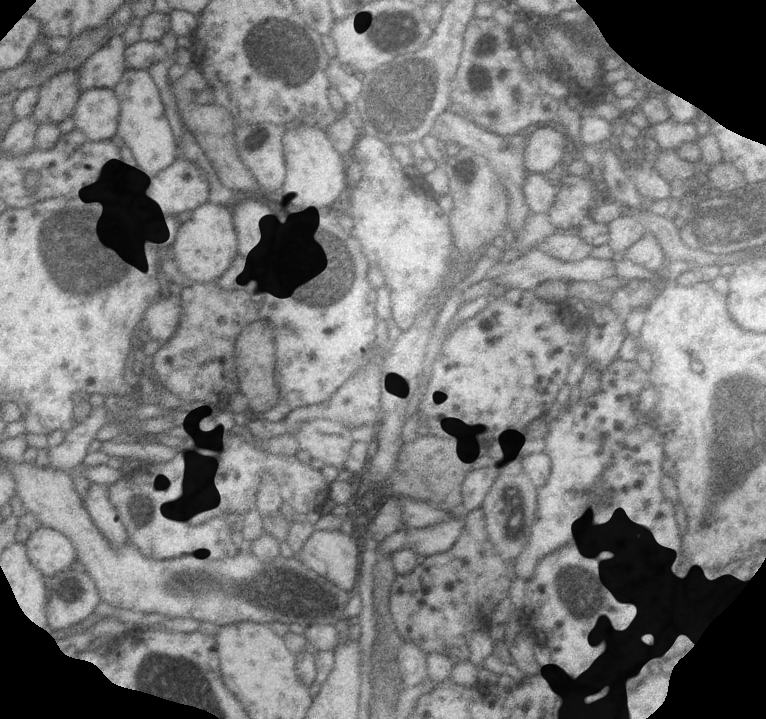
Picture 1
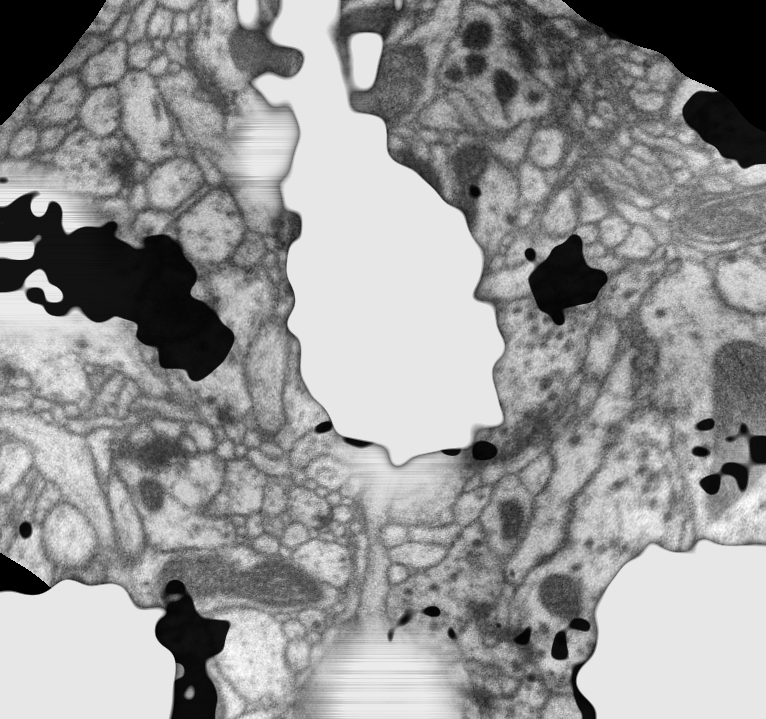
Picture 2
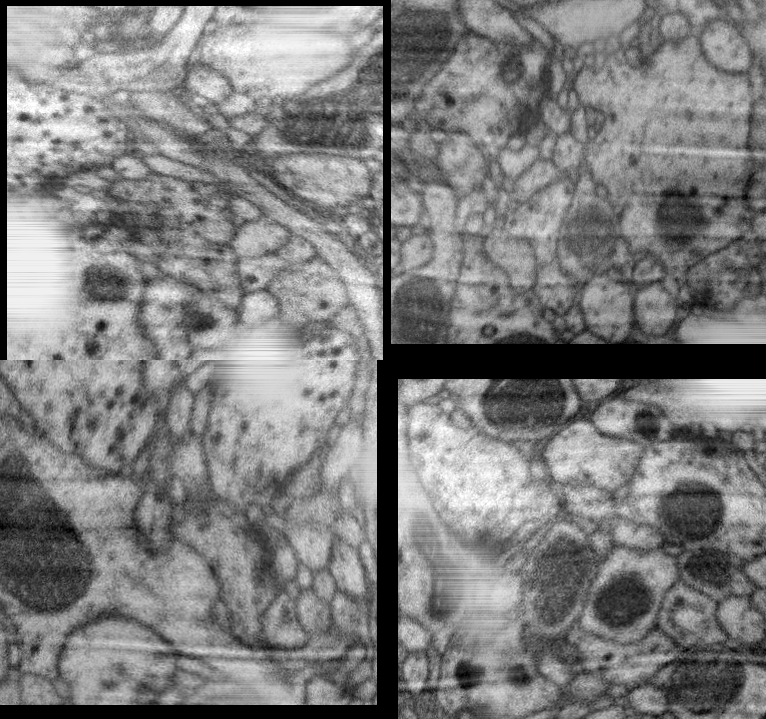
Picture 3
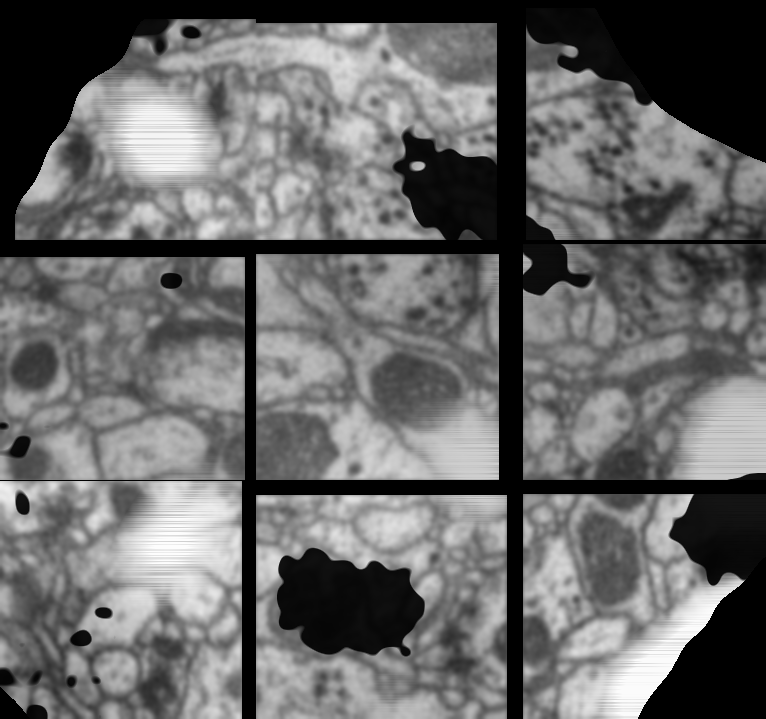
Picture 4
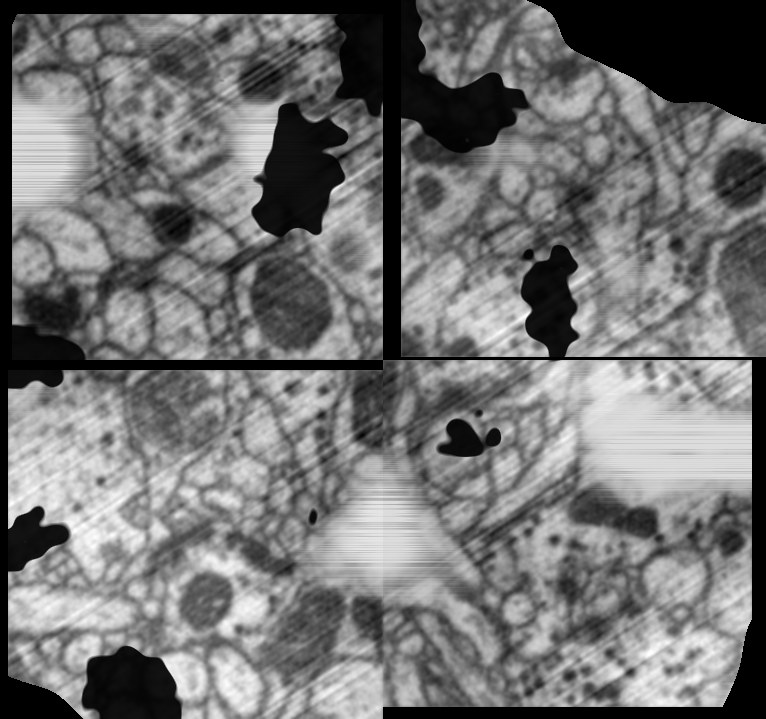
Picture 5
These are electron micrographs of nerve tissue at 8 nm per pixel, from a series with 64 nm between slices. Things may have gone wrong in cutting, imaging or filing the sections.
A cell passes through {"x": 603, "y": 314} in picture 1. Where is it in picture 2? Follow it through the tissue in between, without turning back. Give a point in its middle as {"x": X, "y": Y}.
{"x": 603, "y": 340}

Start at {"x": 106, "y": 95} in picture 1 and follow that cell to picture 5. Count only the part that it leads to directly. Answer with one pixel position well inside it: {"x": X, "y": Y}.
{"x": 28, "y": 263}

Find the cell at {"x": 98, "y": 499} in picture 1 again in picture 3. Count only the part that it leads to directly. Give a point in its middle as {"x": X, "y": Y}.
{"x": 485, "y": 15}

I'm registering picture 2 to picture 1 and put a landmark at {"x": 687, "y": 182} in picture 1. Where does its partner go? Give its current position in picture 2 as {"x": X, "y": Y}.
{"x": 679, "y": 188}

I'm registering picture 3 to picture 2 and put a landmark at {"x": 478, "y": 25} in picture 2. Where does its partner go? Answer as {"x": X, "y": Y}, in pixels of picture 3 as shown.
{"x": 526, "y": 688}

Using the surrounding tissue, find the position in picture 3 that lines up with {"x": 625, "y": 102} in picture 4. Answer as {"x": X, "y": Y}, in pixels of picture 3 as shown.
{"x": 8, "y": 366}

